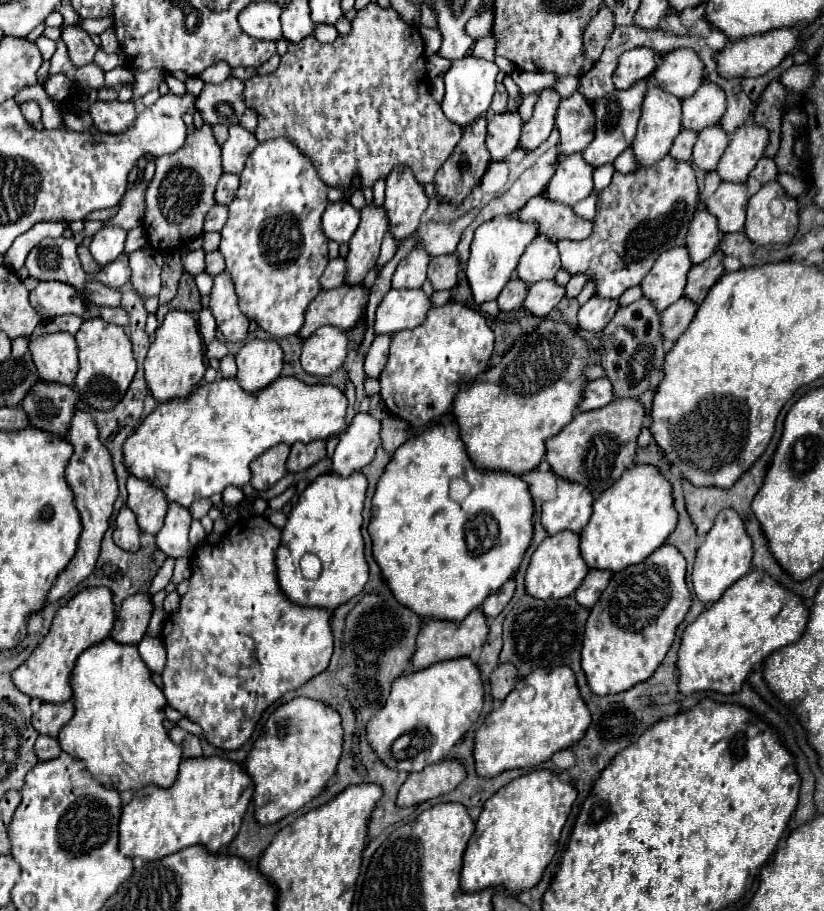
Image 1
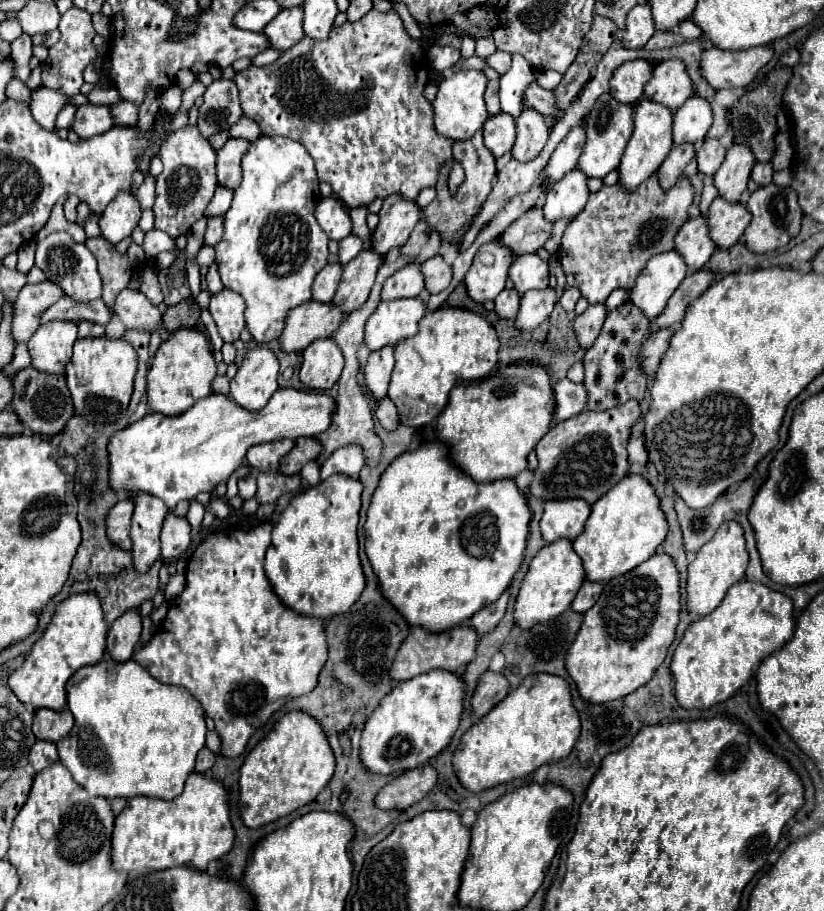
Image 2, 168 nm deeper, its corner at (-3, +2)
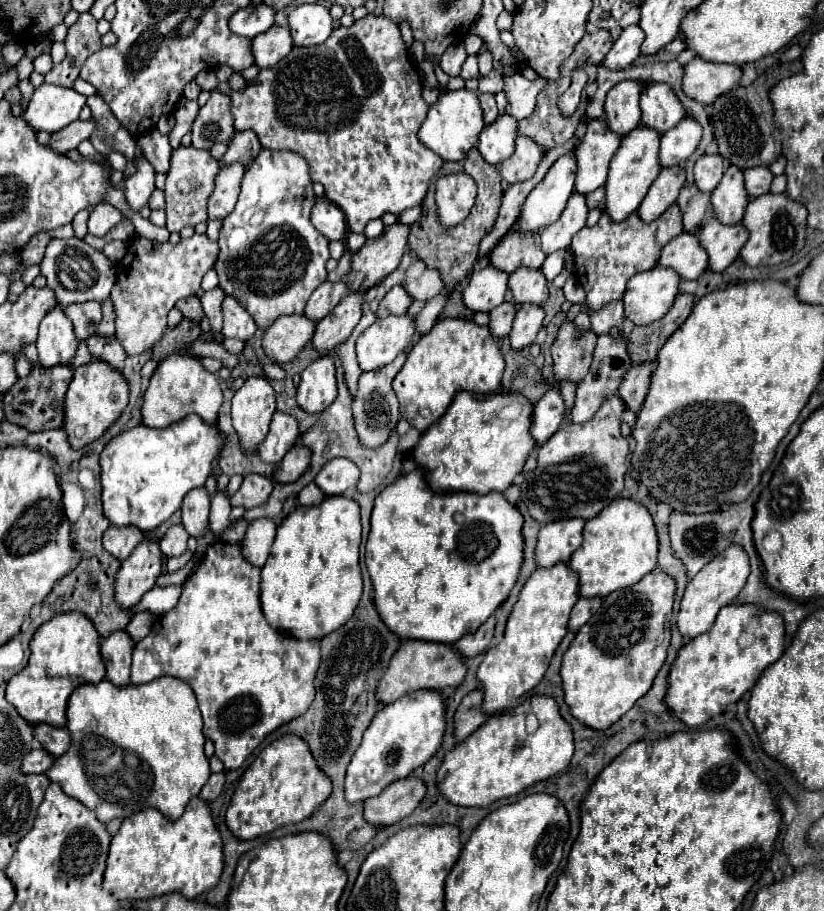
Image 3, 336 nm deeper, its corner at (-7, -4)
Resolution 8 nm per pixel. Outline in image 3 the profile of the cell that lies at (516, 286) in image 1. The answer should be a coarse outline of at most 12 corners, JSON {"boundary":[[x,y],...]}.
{"boundary":[[502,302],[490,312],[490,332],[508,336],[516,306]]}

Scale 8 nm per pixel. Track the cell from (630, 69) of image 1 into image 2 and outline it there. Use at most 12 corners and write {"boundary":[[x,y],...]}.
{"boundary":[[624,62],[610,80],[610,94],[620,104],[638,104],[650,62]]}

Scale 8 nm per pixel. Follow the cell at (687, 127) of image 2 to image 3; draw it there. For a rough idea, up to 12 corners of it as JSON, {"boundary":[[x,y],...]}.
{"boundary":[[686,116],[660,142],[660,164],[682,164],[702,128]]}

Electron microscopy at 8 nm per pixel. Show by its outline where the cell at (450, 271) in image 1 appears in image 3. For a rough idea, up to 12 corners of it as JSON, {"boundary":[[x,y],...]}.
{"boundary":[[426,270],[404,282],[414,300],[432,300],[444,290],[440,272]]}

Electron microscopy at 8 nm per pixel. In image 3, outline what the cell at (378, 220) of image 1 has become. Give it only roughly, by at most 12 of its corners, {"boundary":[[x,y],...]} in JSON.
{"boundary":[[366,292],[348,296],[316,326],[314,348],[342,344],[362,318]]}

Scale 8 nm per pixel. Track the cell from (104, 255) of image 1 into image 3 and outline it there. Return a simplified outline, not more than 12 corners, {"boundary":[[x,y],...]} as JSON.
{"boundary":[[146,158],[124,182],[132,212],[140,212],[154,192],[154,168]]}

